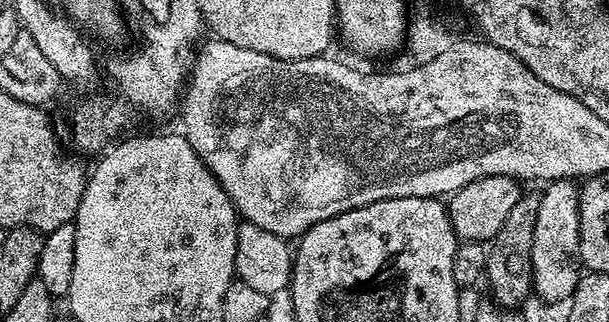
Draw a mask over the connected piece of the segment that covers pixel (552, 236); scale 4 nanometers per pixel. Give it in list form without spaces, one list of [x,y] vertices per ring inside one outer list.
[[[556,180],[540,192],[540,210],[536,210],[536,231],[532,233],[532,292],[550,304],[569,301],[580,279],[579,185],[574,180]]]

